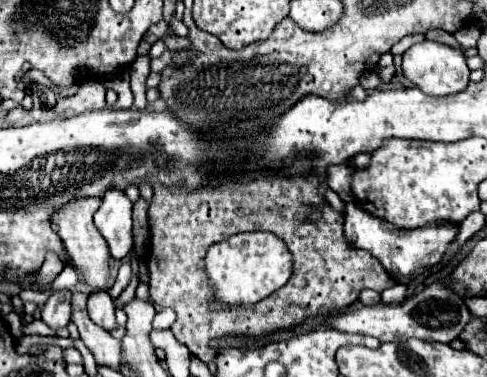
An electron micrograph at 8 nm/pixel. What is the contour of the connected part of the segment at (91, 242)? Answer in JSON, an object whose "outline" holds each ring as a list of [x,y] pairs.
{"outline":[[[74,199],[74,201],[66,203],[62,209],[54,211],[52,217],[50,217],[58,237],[64,241],[64,247],[70,255],[72,265],[82,269],[86,285],[90,285],[92,289],[102,289],[104,287],[104,283],[108,279],[108,259],[110,259],[106,239],[94,227],[94,221],[92,221],[92,215],[98,211],[100,205],[102,205],[102,199]]]}

